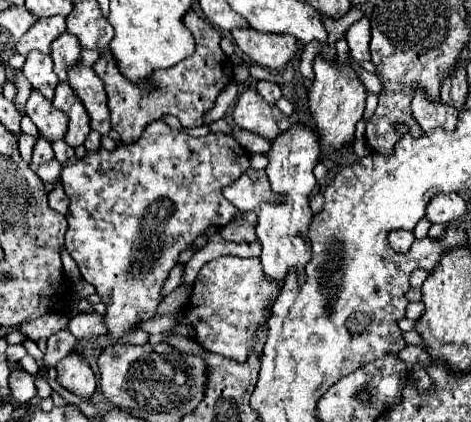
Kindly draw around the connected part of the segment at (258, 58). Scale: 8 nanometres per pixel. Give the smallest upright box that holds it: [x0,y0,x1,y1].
[231,27,299,69]

